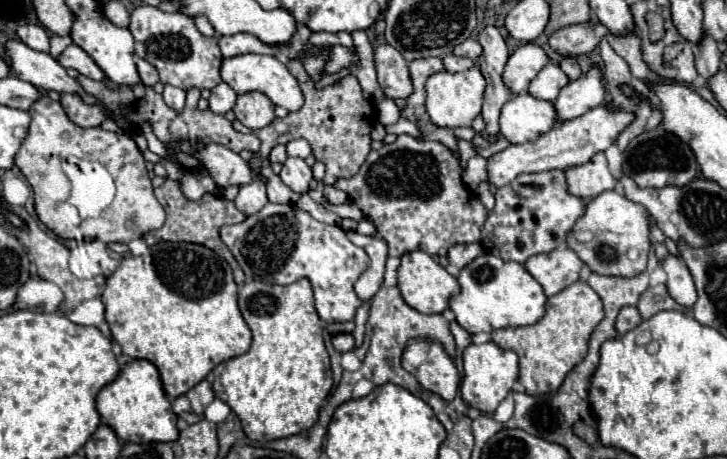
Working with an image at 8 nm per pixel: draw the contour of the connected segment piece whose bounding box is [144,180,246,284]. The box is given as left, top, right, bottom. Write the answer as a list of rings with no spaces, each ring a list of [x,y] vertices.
[[[166,180],[162,186],[154,188],[154,194],[158,198],[158,202],[162,206],[166,206],[166,212],[168,212],[168,218],[164,222],[164,226],[160,230],[152,230],[144,236],[144,240],[152,246],[156,244],[158,240],[170,240],[170,242],[196,242],[196,244],[202,244],[210,250],[214,250],[220,258],[224,258],[232,270],[234,270],[234,280],[236,284],[244,284],[244,272],[240,270],[238,262],[234,260],[232,252],[224,246],[224,242],[220,240],[218,232],[224,224],[238,224],[238,222],[244,222],[246,220],[246,214],[240,212],[234,202],[226,200],[226,198],[218,198],[218,196],[212,196],[212,194],[206,194],[200,202],[188,202],[188,198],[184,198],[182,190],[180,190],[180,182],[174,182],[174,180]]]

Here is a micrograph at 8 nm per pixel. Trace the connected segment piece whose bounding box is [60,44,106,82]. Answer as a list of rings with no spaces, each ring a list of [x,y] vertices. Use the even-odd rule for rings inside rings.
[[[70,44],[64,50],[64,54],[60,56],[60,64],[64,68],[74,68],[80,74],[84,74],[84,76],[88,76],[92,80],[98,80],[98,82],[106,80],[106,74],[100,70],[100,66],[80,46],[76,46],[76,44]]]

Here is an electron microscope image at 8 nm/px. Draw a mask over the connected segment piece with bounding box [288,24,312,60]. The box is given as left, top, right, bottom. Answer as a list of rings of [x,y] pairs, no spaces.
[[[298,25],[297,28],[297,35],[292,37],[292,42],[290,42],[289,49],[289,59],[297,59],[299,57],[300,52],[303,50],[305,44],[308,42],[308,39],[312,35],[312,32],[307,28],[304,27],[306,25]]]

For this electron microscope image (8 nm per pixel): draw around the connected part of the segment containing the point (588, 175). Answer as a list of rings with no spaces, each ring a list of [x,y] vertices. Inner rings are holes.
[[[600,152],[596,154],[586,166],[574,166],[566,170],[568,190],[578,198],[594,198],[606,190],[614,190],[618,180],[610,174],[606,156]]]

